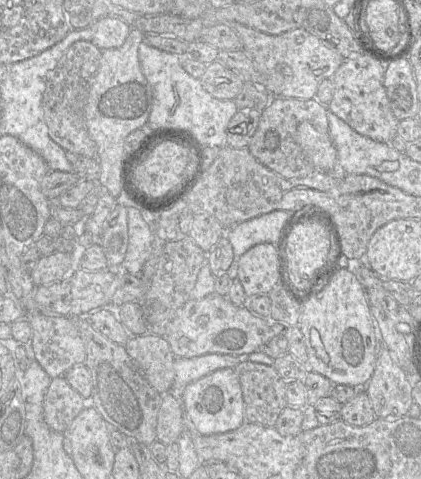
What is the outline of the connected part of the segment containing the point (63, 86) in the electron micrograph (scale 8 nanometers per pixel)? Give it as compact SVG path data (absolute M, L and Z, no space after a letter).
M79 40L73 43L56 67L47 74L42 97L44 119L52 140L64 150L88 158L97 158L98 149L86 128L84 107L101 55L102 50L91 41Z

